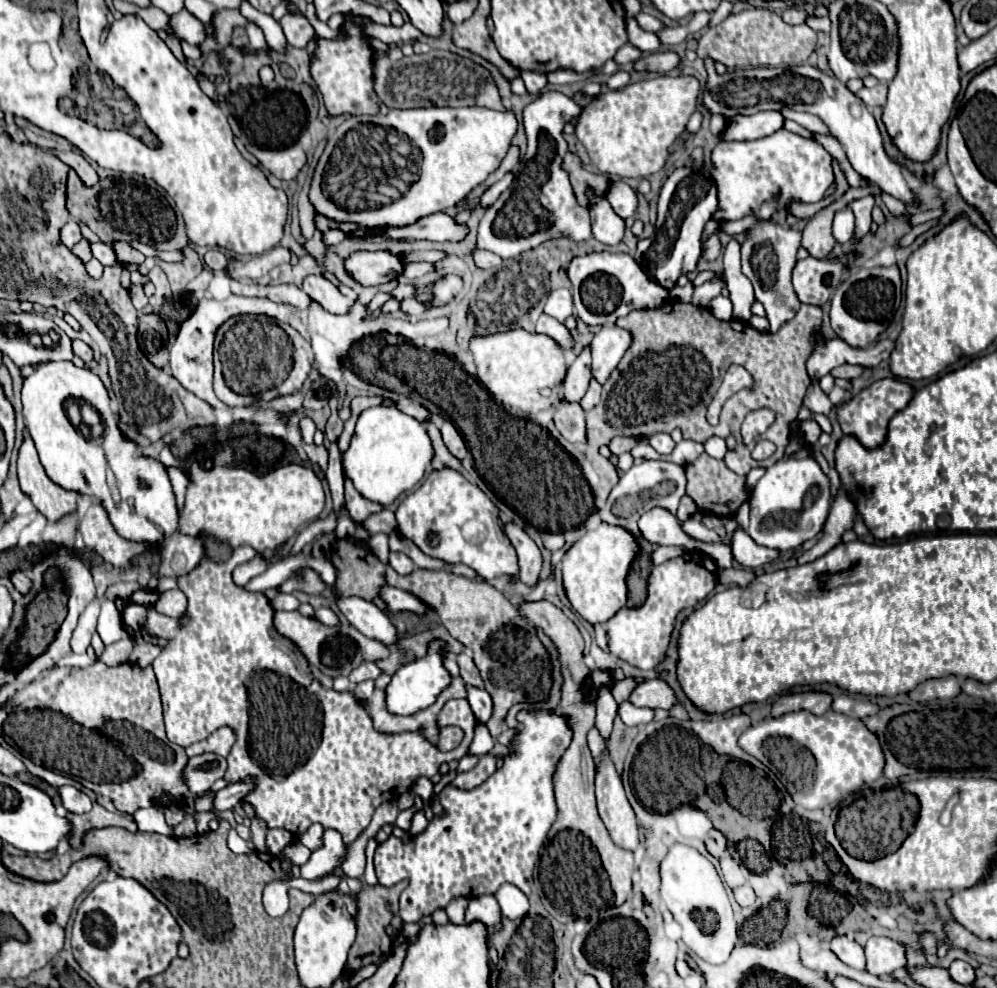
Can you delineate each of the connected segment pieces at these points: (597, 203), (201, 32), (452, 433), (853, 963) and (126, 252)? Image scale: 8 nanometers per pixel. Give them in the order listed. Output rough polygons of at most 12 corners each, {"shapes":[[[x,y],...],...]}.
{"shapes":[[[588,189],[594,237],[606,245],[622,241],[626,221]],[[186,9],[172,15],[176,37],[204,43],[206,29]],[[450,421],[440,425],[442,439],[454,457],[464,459],[468,449]],[[846,935],[828,945],[840,961],[854,969],[866,967],[864,949]],[[126,241],[114,243],[120,264],[140,265],[144,255]]]}

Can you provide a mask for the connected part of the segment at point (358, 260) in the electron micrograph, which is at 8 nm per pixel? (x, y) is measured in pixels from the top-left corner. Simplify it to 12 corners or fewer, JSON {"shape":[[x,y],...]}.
{"shape":[[358,251],[346,269],[362,285],[402,275],[404,253]]}

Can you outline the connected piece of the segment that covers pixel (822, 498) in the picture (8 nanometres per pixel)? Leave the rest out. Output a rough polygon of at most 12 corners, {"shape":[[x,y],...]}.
{"shape":[[814,459],[778,461],[752,489],[746,533],[798,549],[822,531],[830,479]]}

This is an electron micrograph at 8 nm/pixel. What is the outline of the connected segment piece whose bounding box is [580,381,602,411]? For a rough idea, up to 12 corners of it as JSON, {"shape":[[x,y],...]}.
{"shape":[[590,381],[588,393],[580,401],[584,411],[600,401],[602,385]]}

